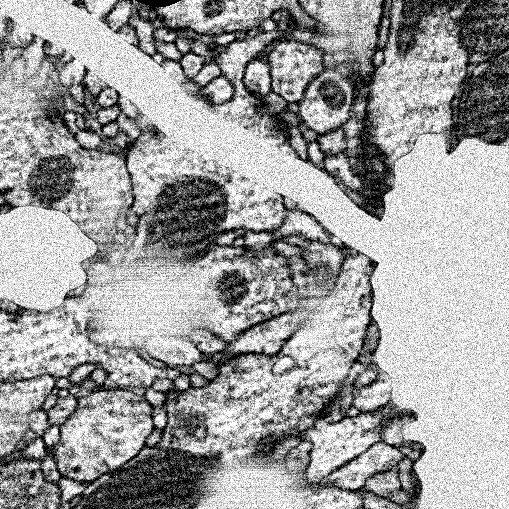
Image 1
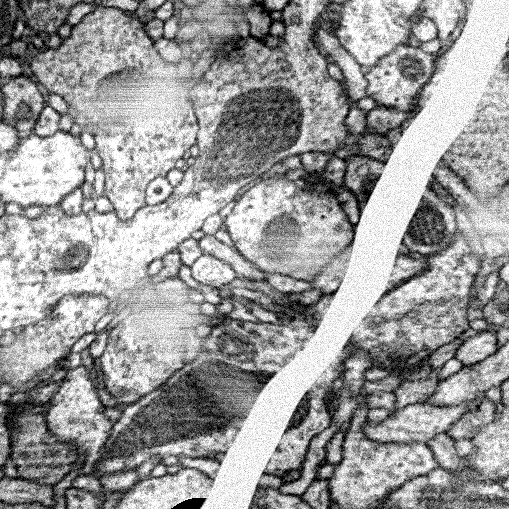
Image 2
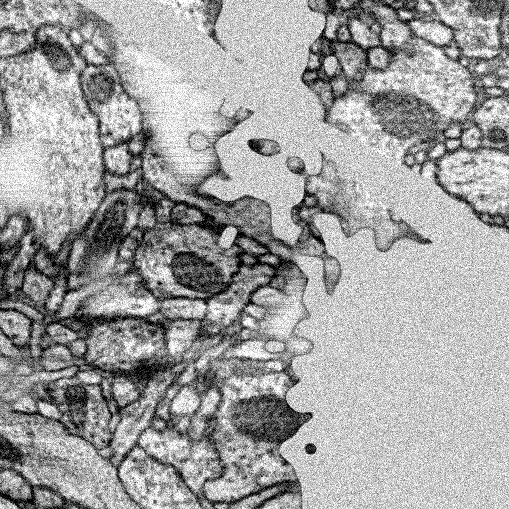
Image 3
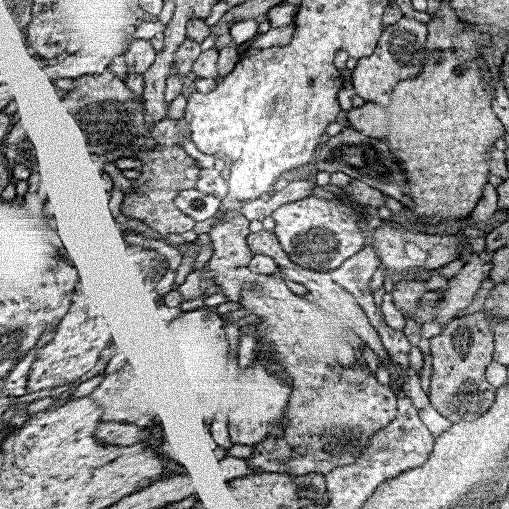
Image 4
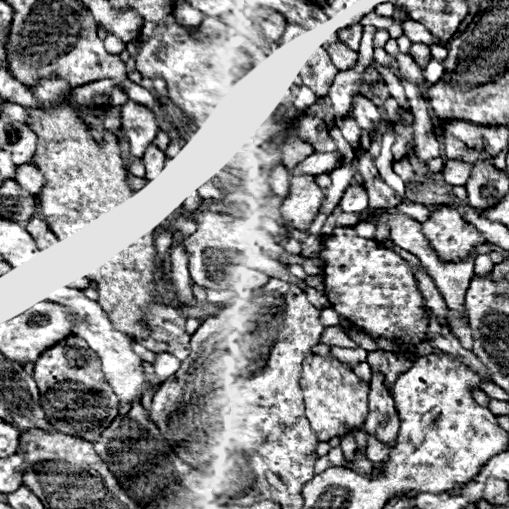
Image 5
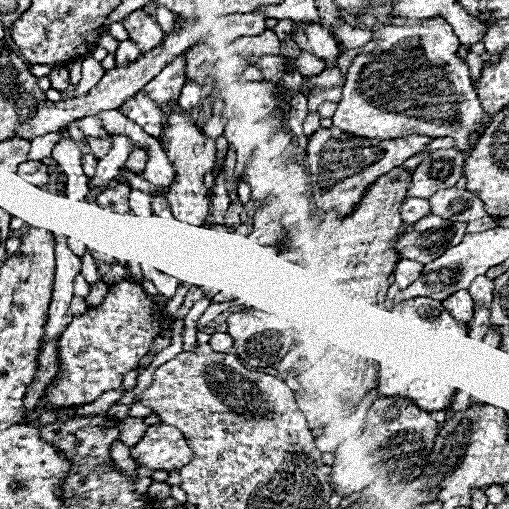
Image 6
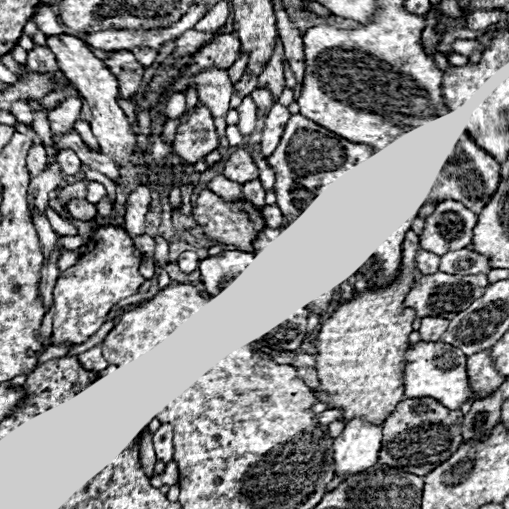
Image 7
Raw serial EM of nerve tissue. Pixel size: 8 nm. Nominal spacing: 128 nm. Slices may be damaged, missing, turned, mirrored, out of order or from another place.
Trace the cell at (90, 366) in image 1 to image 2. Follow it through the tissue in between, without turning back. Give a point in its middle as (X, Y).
(172, 262)

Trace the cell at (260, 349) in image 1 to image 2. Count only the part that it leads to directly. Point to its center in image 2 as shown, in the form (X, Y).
(330, 280)

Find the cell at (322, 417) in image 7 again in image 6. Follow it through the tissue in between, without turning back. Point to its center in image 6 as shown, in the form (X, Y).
(332, 438)

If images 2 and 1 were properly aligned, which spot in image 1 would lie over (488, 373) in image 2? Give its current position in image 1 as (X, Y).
(384, 419)

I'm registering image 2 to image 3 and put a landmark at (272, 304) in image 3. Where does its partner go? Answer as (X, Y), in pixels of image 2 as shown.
(209, 278)

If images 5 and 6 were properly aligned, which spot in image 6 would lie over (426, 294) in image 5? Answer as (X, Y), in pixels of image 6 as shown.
(38, 363)

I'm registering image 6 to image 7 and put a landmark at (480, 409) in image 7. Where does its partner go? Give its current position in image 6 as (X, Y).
(446, 413)

